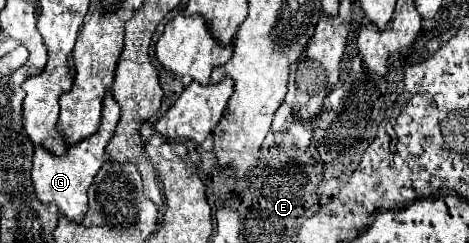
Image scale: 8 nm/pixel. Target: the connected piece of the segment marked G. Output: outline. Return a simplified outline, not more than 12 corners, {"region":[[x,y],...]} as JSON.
{"region":[[112,94],[102,126],[64,158],[36,150],[36,198],[70,222],[88,210],[86,192],[104,164],[120,118]]}

